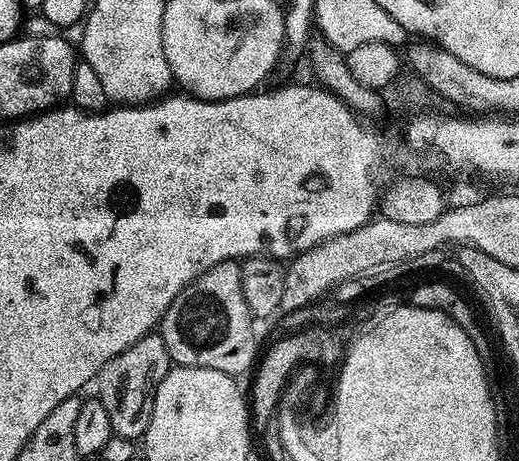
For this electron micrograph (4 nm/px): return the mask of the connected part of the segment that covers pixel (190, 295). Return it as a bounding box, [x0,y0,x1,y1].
[159,261,259,376]

